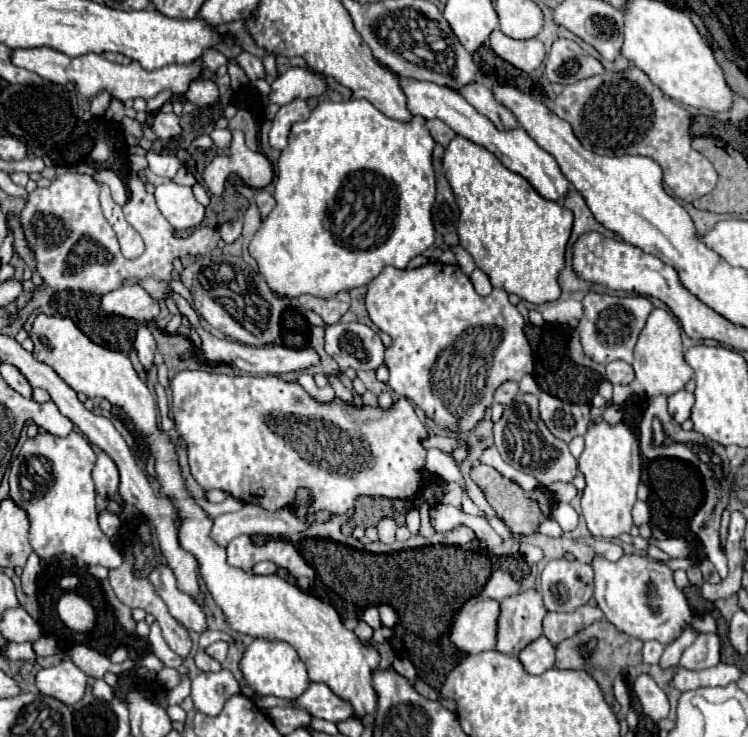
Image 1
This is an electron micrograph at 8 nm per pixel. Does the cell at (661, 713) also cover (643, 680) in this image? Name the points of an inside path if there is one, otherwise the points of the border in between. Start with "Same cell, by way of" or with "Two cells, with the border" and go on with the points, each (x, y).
Same cell, by way of (648, 701)

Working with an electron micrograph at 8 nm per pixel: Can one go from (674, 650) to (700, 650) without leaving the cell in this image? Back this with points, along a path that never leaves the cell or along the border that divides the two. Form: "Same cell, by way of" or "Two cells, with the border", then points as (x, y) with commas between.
Two cells, with the border (679, 667), (682, 654), (685, 652), (685, 649), (687, 649), (687, 647), (690, 647), (695, 642), (695, 639), (697, 638), (698, 634)

